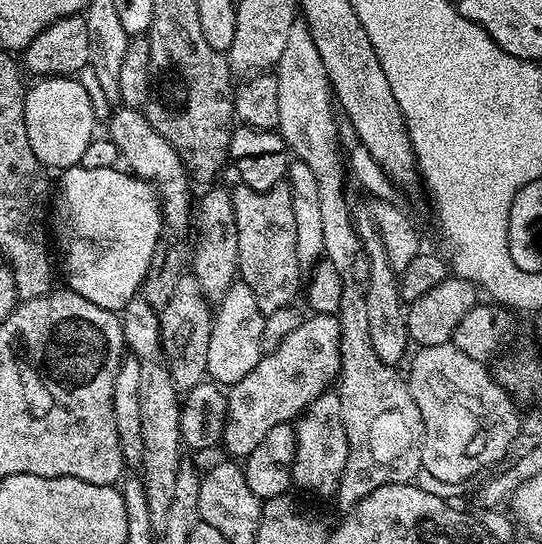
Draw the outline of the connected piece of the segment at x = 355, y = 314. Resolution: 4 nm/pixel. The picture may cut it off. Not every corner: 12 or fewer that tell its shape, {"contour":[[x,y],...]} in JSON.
{"contour":[[295,21],[276,130],[320,184],[324,258],[344,285],[336,383],[355,507],[423,470],[409,382],[372,347],[328,69]]}

